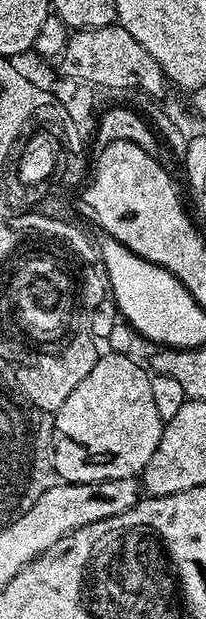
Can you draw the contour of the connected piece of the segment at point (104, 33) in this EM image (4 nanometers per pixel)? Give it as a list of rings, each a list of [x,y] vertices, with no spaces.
[[[121,25],[74,31],[56,64],[63,76],[90,83],[95,89],[111,87],[114,91],[147,91],[150,95],[162,95],[168,88],[160,61]]]

